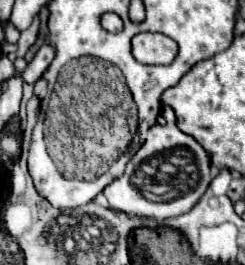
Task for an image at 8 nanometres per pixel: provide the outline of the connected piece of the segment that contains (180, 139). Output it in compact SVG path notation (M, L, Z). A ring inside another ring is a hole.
M166 122L164 126L156 124L148 130L142 148L126 164L124 176L104 188L104 196L114 210L164 220L184 214L198 204L212 180L210 170L210 154L190 134L184 134L176 122ZM132 188L136 188L138 194L132 194Z

